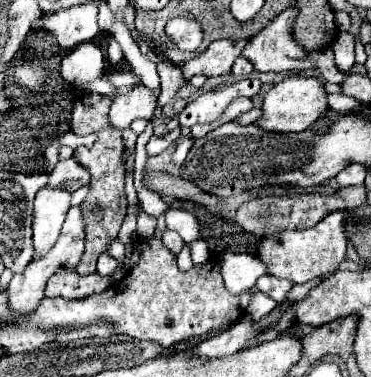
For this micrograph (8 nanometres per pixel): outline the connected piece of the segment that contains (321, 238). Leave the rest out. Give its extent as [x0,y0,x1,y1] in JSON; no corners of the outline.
[259,211,347,283]

